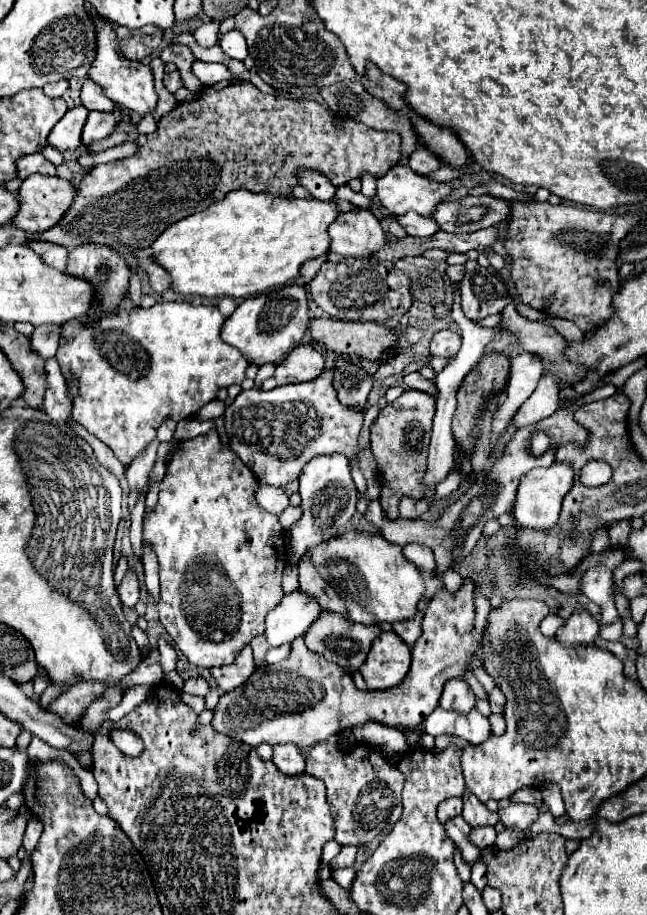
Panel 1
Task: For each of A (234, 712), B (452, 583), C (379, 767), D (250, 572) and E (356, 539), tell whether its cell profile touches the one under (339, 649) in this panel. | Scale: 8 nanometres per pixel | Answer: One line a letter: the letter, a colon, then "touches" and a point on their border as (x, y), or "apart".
A: touches (323, 655)
B: apart
C: apart
D: apart
E: touches (360, 623)

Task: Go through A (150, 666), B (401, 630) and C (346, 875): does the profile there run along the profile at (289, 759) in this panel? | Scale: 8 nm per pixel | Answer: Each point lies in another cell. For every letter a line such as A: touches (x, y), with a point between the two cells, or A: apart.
A: apart
B: apart
C: apart

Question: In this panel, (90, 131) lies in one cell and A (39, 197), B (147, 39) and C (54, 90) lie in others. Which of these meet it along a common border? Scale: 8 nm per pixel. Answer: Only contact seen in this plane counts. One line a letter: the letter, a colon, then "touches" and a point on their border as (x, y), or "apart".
A: apart
B: apart
C: apart

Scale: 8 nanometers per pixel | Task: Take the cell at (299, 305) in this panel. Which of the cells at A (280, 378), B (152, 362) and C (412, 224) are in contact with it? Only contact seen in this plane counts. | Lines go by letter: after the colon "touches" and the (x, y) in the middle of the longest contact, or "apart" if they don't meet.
A: touches (289, 352)
B: touches (232, 345)
C: apart

